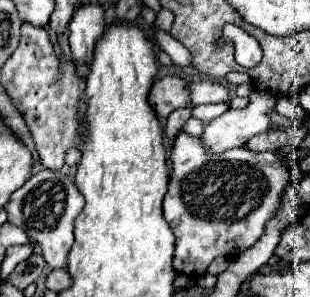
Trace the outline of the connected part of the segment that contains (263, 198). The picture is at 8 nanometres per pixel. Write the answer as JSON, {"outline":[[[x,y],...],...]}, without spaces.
{"outline":[[[179,132],[171,154],[169,186],[163,198],[163,214],[175,234],[173,268],[177,270],[177,274],[199,278],[207,272],[207,266],[217,256],[237,258],[247,248],[251,248],[263,234],[265,224],[273,218],[275,210],[281,206],[281,198],[289,186],[291,186],[289,166],[275,152],[251,154],[247,148],[231,148],[225,150],[223,154],[209,154],[207,150],[203,150],[199,138],[191,138],[189,134]]]}

